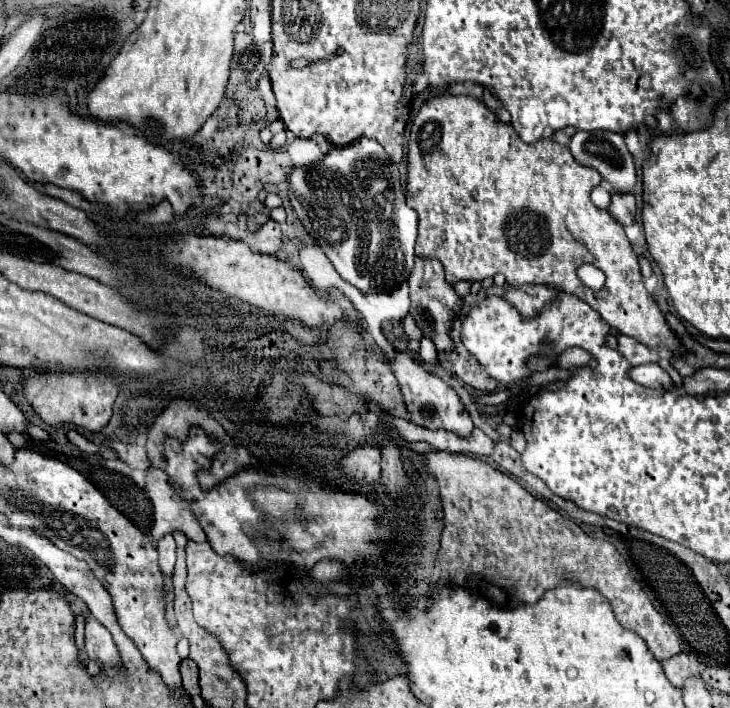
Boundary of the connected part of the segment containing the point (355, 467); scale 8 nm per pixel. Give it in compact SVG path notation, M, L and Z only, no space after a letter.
M362 443L344 459L342 471L360 483L376 483L380 479L380 447L376 443Z

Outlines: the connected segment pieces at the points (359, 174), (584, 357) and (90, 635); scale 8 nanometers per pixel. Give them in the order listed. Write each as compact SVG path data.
M362 137L350 145L332 147L310 169L292 167L288 185L288 201L296 217L344 281L362 293L370 289L390 293L412 271L418 215L406 205L398 167L382 145Z
M579 347L567 349L558 358L560 368L574 371L578 367L587 364L592 357L590 354Z
M92 615L86 619L86 653L90 659L98 659L102 669L118 667L120 657L118 649L110 637L110 631L100 625Z

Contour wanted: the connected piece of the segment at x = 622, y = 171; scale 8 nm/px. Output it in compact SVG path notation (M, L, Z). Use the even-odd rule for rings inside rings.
M578 131L570 151L586 167L594 167L610 185L626 193L636 183L636 169L624 137L610 131Z

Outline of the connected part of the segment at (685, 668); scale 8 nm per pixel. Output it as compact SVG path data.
M680 653L680 655L672 657L672 659L662 661L662 667L664 667L666 677L672 679L672 685L674 685L674 687L682 687L684 679L692 675L690 663L688 663L688 655L686 655L686 653Z

